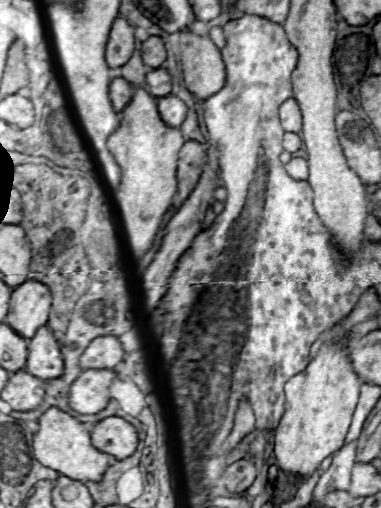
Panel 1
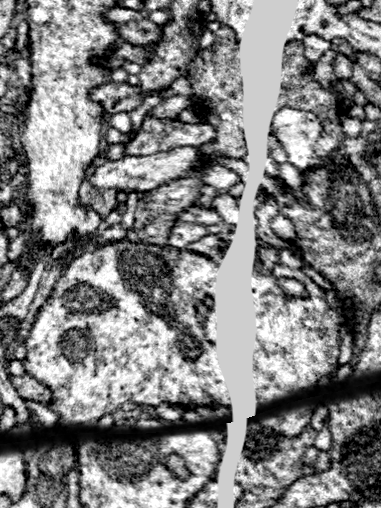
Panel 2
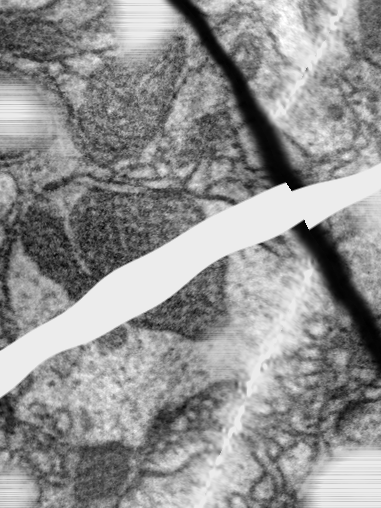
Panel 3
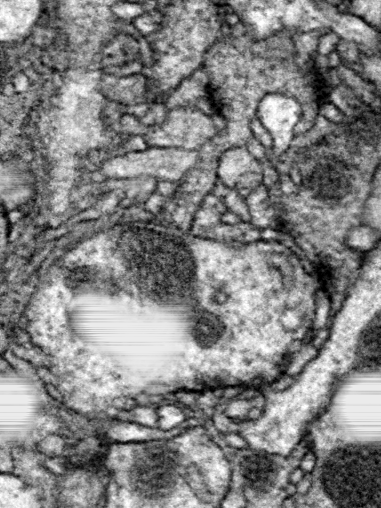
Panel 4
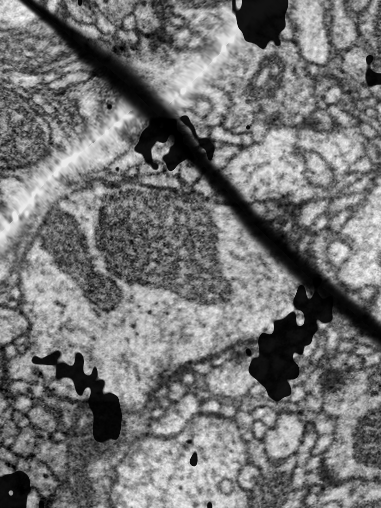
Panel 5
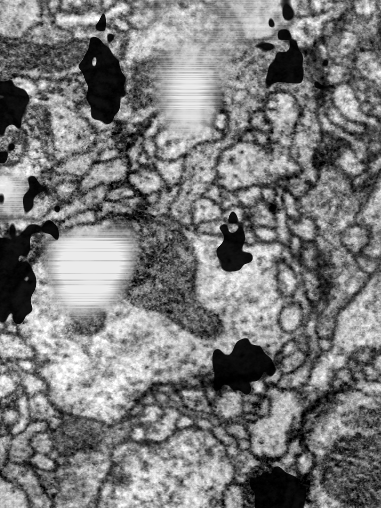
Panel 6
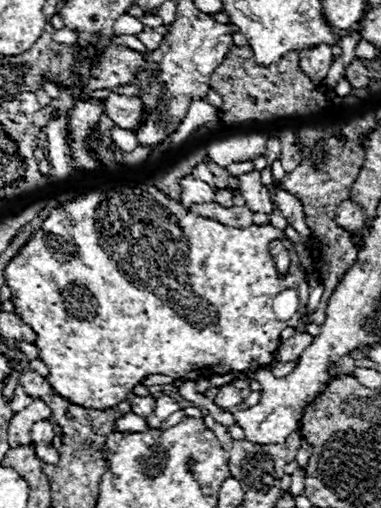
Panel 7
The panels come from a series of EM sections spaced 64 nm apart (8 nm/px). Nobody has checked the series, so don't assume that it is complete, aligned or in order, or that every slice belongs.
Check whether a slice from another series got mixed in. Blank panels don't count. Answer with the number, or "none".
1

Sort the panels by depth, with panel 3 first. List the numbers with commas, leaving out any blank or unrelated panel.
3, 5, 6, 7, 4, 2

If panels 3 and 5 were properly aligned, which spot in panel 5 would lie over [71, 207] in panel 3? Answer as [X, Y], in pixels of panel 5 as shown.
[88, 205]

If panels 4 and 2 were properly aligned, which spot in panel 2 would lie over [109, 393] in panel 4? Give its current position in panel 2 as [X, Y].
[90, 416]

